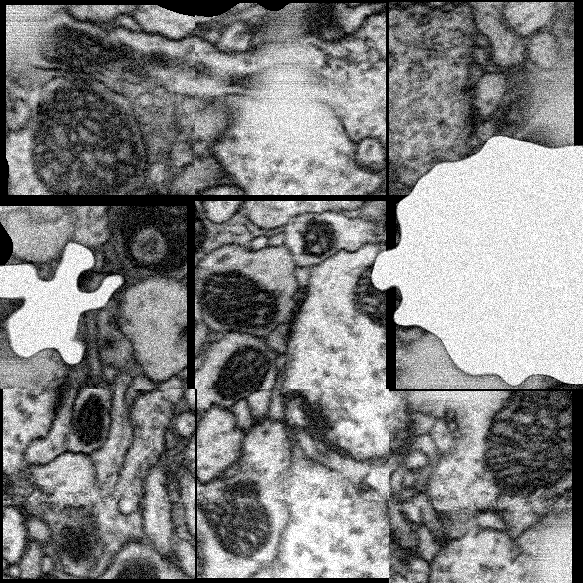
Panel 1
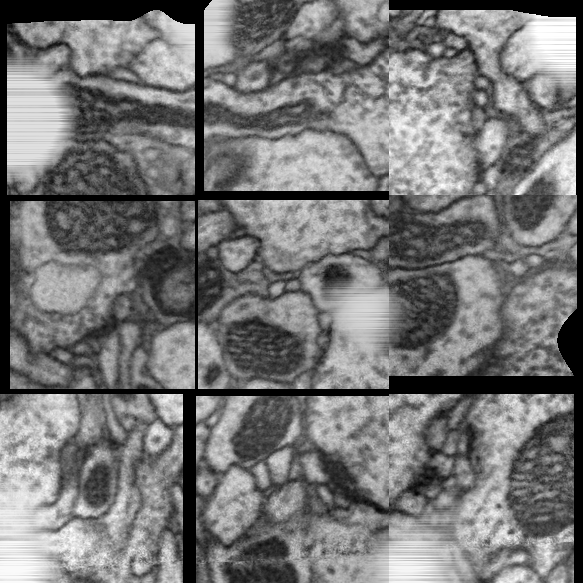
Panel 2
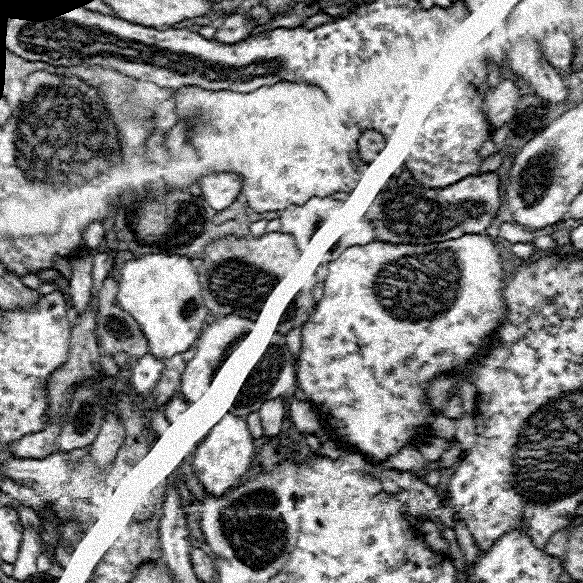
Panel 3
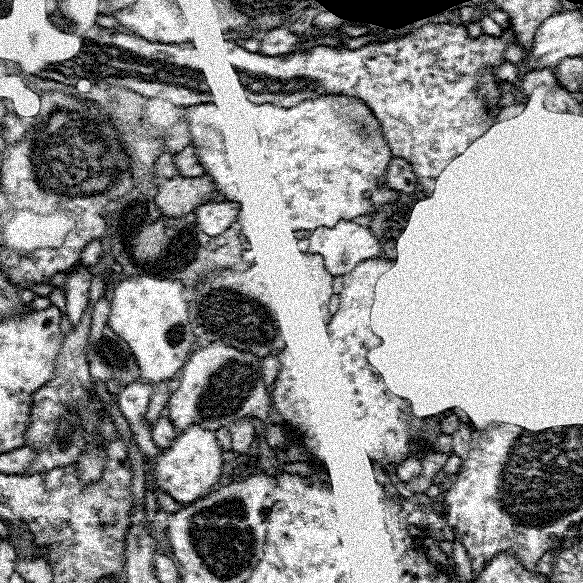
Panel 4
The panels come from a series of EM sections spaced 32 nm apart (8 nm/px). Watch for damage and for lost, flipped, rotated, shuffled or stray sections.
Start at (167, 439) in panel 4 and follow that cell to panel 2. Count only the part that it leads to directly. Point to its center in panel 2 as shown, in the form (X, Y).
(205, 481)

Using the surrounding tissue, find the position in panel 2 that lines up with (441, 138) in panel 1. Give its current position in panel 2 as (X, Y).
(449, 184)

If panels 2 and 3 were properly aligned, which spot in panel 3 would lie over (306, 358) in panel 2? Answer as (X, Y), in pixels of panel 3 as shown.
(298, 309)

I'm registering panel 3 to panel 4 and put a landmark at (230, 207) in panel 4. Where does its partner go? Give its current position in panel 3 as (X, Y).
(232, 179)

